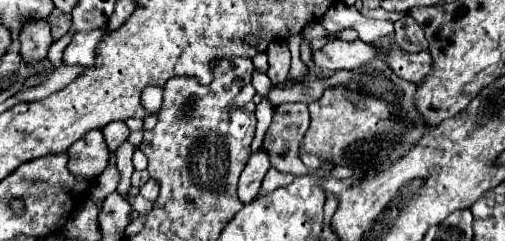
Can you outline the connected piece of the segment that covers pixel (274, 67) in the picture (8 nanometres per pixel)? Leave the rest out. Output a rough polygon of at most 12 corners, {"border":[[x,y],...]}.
{"border":[[284,41],[266,47],[272,85],[288,79],[290,51]]}

